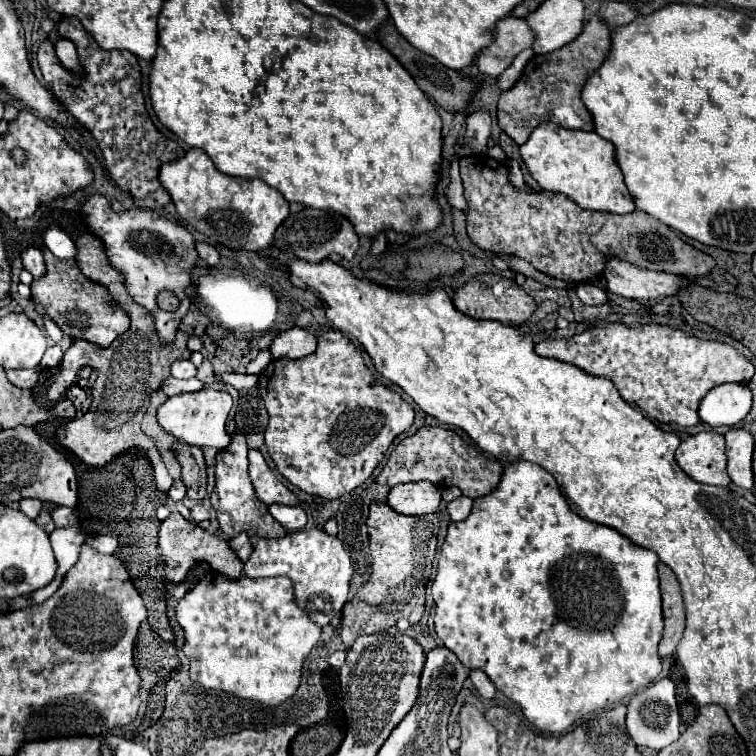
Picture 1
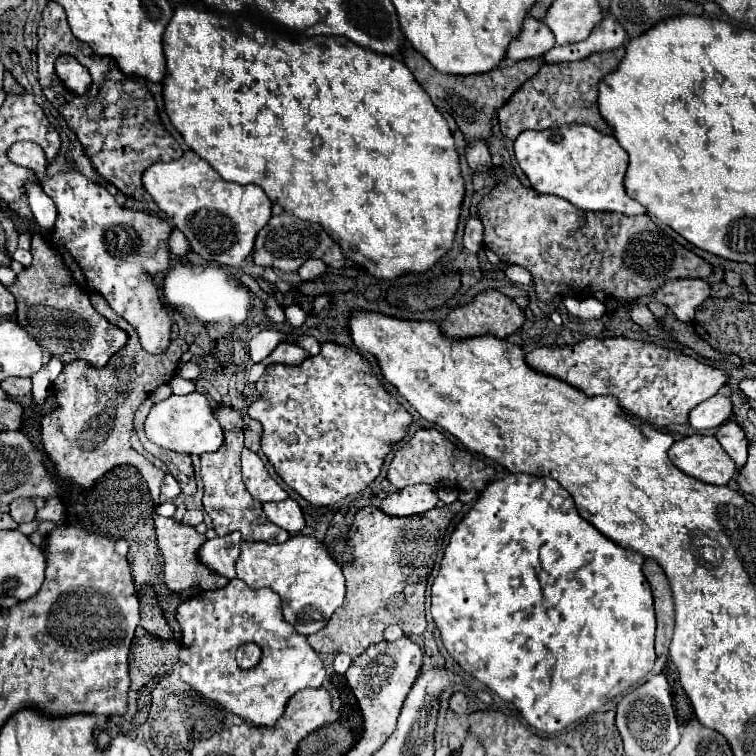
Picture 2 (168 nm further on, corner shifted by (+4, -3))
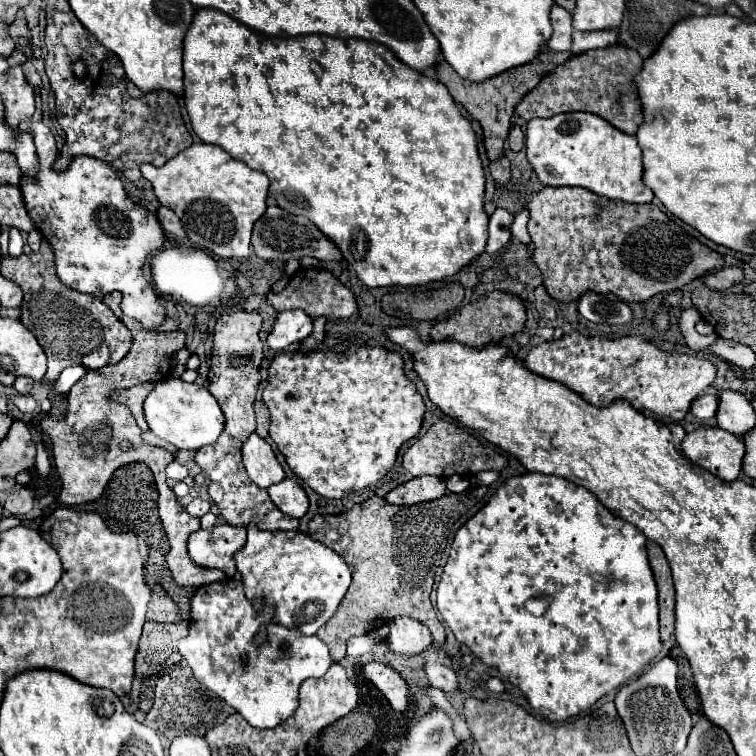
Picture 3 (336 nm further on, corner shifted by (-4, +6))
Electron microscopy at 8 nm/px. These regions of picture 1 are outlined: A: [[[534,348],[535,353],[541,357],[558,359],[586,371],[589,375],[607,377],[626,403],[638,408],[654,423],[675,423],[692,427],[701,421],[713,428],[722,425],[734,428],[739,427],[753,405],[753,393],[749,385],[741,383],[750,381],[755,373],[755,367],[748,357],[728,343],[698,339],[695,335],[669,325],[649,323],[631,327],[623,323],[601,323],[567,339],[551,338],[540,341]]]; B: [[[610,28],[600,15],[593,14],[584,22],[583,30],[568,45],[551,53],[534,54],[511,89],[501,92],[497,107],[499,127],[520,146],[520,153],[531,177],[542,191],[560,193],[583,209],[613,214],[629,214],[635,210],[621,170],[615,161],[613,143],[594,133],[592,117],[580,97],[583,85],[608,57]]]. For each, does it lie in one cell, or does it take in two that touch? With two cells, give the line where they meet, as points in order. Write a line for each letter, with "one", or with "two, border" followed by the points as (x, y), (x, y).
A: two, border (740, 383), (722, 382), (715, 386), (698, 404), (697, 414), (700, 420)
B: two, border (593, 132), (565, 128), (555, 122), (542, 122), (519, 145)

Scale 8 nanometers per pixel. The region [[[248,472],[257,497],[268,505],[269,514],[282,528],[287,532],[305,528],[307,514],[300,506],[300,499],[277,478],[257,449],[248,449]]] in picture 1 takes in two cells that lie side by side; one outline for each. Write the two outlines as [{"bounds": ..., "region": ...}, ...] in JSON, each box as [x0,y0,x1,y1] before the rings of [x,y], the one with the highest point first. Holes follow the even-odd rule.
[{"bounds":[248,449,300,507],"region":[[[248,449],[248,472],[257,497],[265,505],[278,503],[288,507],[300,506],[300,499],[294,490],[288,489],[277,478],[257,449]]]},{"bounds":[268,503,307,532],"region":[[[274,503],[268,506],[268,510],[269,514],[272,515],[287,532],[302,530],[307,524],[307,514],[301,506],[288,507],[288,505]]]}]

